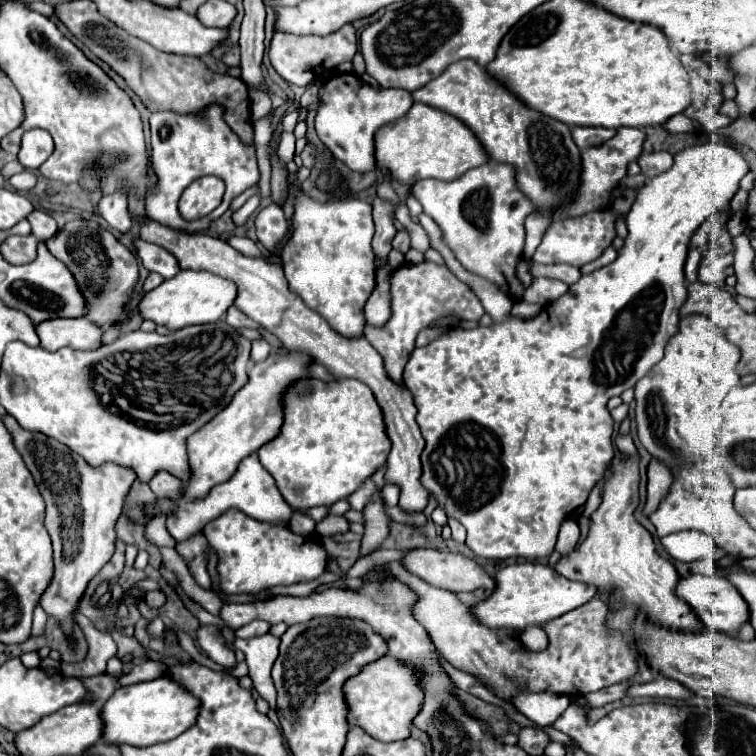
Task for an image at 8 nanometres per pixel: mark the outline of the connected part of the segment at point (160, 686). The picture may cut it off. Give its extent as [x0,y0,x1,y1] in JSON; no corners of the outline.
[103,675,201,747]

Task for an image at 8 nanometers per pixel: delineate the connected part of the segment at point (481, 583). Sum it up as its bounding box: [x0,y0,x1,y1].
[401,549,495,593]

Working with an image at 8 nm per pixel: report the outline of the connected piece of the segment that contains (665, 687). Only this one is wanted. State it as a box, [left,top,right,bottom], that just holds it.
[629,677,693,699]

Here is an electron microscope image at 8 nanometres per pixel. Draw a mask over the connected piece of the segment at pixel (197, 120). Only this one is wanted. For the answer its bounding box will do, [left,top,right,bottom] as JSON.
[145,105,259,233]

